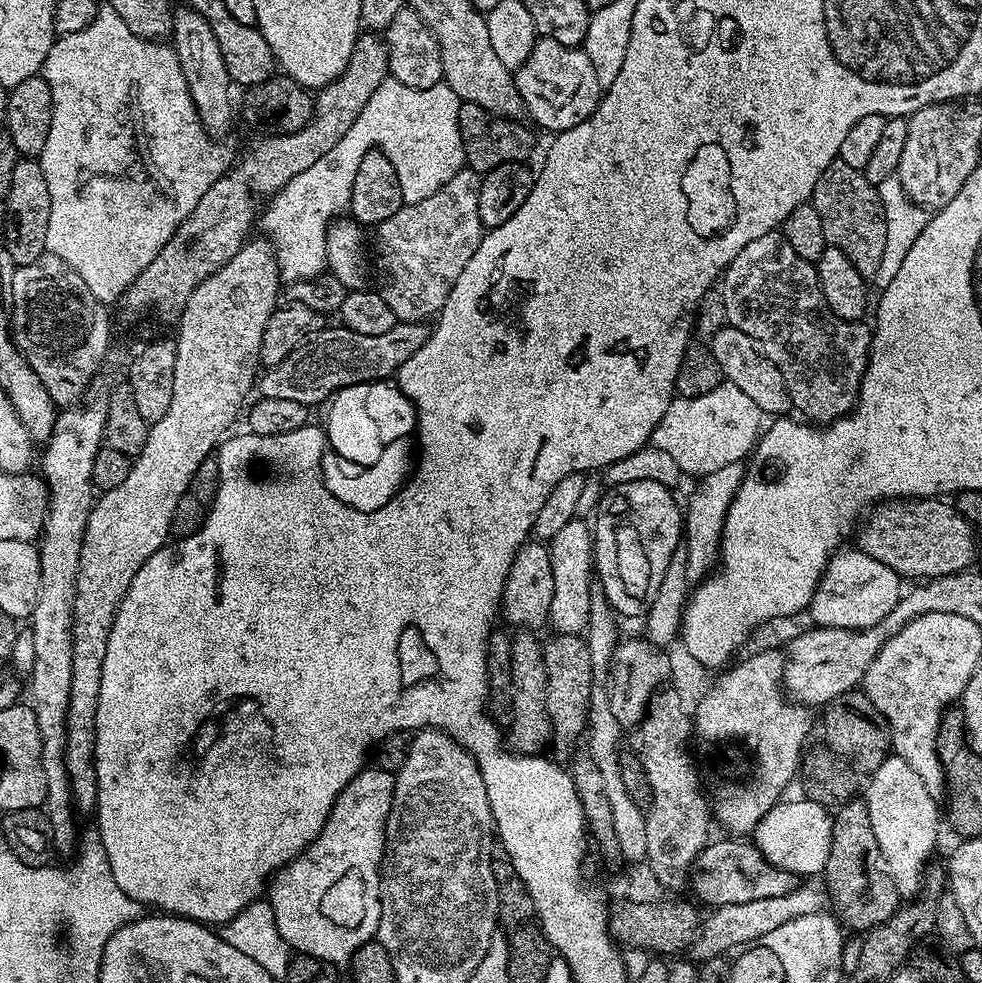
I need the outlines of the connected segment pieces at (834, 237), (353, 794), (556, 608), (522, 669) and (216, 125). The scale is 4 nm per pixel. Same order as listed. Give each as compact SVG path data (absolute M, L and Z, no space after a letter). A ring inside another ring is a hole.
M837 158L815 183L810 203L822 217L822 230L829 245L842 250L842 254L854 262L854 270L858 270L864 280L875 281L886 246L885 210L877 185L871 184L861 169Z
M375 766L361 768L359 774L338 794L326 822L314 842L272 877L266 901L273 908L278 933L293 953L313 956L328 964L347 965L364 943L371 941L380 921L380 862L384 859L384 827L394 798L396 778Z
M577 518L566 522L552 540L547 541L550 567L554 570L554 598L548 619L560 634L580 634L587 629L590 614L590 586L594 583L594 532L589 521Z
M520 630L511 637L513 720L506 728L506 740L511 751L518 752L522 756L543 753L544 747L552 744L552 723L546 706L544 646L539 639L536 641L536 636L535 631Z
M187 6L177 7L172 14L171 43L174 45L182 74L186 74L186 86L196 107L196 113L204 127L213 133L220 132L232 120L232 92L234 85L222 62L222 50L218 50L218 38L202 14Z

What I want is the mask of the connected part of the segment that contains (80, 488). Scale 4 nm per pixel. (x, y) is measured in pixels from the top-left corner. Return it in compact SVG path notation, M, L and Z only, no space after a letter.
M103 395L96 396L93 400L85 399L79 406L65 407L56 417L52 437L43 445L42 475L48 485L48 512L44 516L44 531L38 541L40 593L30 617L35 657L27 699L38 718L38 734L42 738L42 770L48 779L46 808L48 819L52 821L52 842L57 853L68 852L72 847L73 851L78 844L77 837L76 840L72 837L72 812L68 809L70 789L64 761L66 710L70 706L70 678L74 670L72 623L78 562L86 522L94 503L94 454L98 454L102 447L107 409L108 402Z

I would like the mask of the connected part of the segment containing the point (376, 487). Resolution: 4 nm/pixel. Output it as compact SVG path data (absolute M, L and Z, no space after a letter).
M410 436L400 437L384 448L378 461L370 466L359 468L348 459L331 450L325 451L318 470L323 474L325 491L336 498L351 511L373 513L390 502L411 477L418 448Z

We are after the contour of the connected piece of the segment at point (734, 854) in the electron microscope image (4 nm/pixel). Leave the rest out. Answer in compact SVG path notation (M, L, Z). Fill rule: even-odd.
M740 838L724 839L728 840L709 842L690 873L690 889L701 905L708 904L707 907L713 909L738 902L758 902L758 898L782 898L782 894L790 894L790 890L797 888L798 877L793 872L772 867L753 843Z

